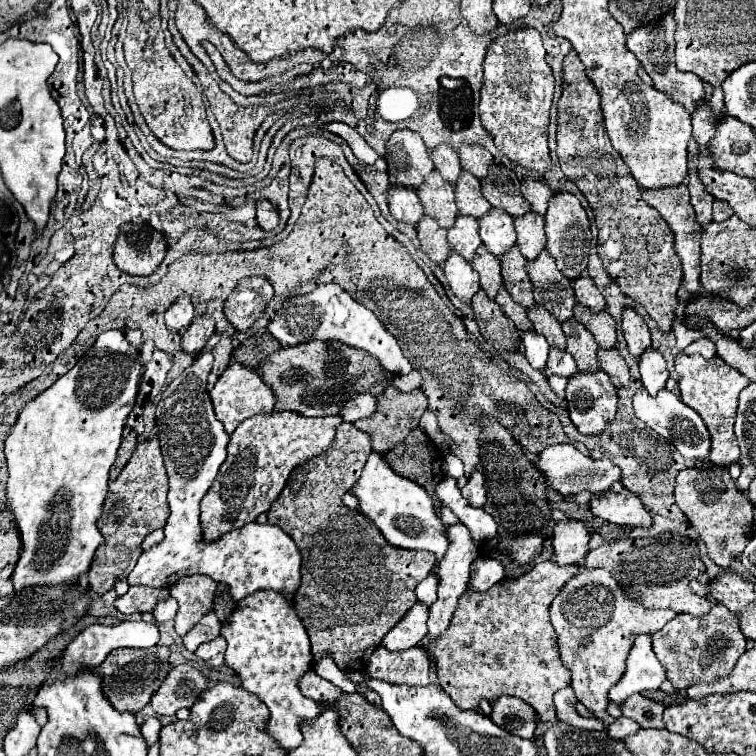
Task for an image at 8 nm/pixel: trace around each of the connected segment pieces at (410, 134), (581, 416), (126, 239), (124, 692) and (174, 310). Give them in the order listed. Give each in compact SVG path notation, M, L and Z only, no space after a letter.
M396 129L390 135L386 163L388 171L400 177L396 183L404 187L418 187L434 171L434 163L422 137L410 129Z
M594 371L594 373L574 373L574 377L568 379L566 385L566 403L570 411L570 421L576 425L576 429L582 435L598 435L604 431L606 423L610 423L616 415L616 387L612 385L606 371Z
M126 223L114 243L112 259L128 275L150 275L166 255L166 239L148 223Z
M154 645L150 649L114 649L114 653L110 653L94 671L102 677L102 693L106 693L106 699L114 705L114 709L132 713L142 711L170 671L168 655L170 649L162 645Z
M180 295L178 301L174 301L174 305L170 305L170 309L166 311L166 325L168 329L174 331L184 331L194 319L194 307L190 297Z

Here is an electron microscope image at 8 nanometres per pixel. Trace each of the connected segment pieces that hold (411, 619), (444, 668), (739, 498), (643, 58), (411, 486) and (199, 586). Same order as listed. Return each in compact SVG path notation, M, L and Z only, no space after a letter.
M416 603L398 625L394 625L382 639L382 647L390 651L404 651L410 647L416 647L420 639L428 633L426 629L426 619L428 619L428 609L422 603Z
M542 561L518 579L502 579L486 593L466 591L458 601L456 613L446 633L442 633L442 637L436 637L434 641L424 639L420 643L426 649L430 661L436 665L438 685L452 697L452 701L460 709L476 709L482 697L492 701L502 695L512 695L532 705L536 713L546 719L546 723L558 721L552 705L552 695L558 689L570 685L570 671L560 661L556 633L548 619L548 607L570 577L574 575L564 575L564 567L556 565L554 561Z
M714 463L682 469L676 477L674 499L706 543L708 557L722 569L728 569L730 563L742 555L746 543L750 541L748 531L754 515L754 507L750 505L746 495L738 491L736 481L730 477L728 469Z
M666 13L666 15L662 15L662 19L634 29L626 37L626 49L638 57L638 61L642 63L646 73L654 79L656 89L664 91L676 103L684 105L688 113L692 113L696 109L696 101L704 97L704 83L694 73L684 73L684 71L676 69L676 65L674 65L674 29L676 29L676 23L672 21L672 13Z
M370 453L362 475L350 493L358 499L358 511L362 511L362 515L366 515L378 527L390 545L400 549L426 549L432 551L436 559L442 559L446 553L446 527L440 523L440 519L436 519L434 499L424 487L394 473L380 453Z
M194 575L184 577L176 585L172 585L168 591L178 601L180 609L174 619L176 633L186 635L210 609L216 597L218 583L206 575Z

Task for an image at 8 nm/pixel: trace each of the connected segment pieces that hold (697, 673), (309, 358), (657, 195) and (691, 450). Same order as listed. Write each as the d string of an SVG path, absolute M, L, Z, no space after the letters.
M716 605L708 615L694 617L688 613L676 615L658 633L652 635L652 647L666 669L668 681L676 689L688 689L696 683L708 683L722 679L734 669L738 657L746 651L746 637L740 631L740 621L734 613Z
M308 341L294 347L284 347L272 353L256 367L256 373L274 389L274 411L296 411L304 417L338 415L340 405L358 393L382 393L388 385L400 391L412 391L422 387L422 375L414 369L408 375L392 375L382 369L376 357L366 351L358 351L340 341Z
M670 185L670 187L662 187L662 189L644 189L642 197L648 205L652 205L654 209L658 209L658 213L664 217L664 221L670 225L670 229L674 231L674 245L676 245L676 253L682 261L682 269L684 269L684 277L682 277L682 285L686 287L686 291L690 295L696 295L702 291L700 285L700 233L702 227L696 223L694 217L694 209L690 205L690 193L688 187L682 185Z
M640 387L634 393L634 413L650 429L654 429L658 435L668 439L680 451L682 457L702 459L702 457L706 457L710 453L710 433L708 433L704 421L700 419L700 415L694 409L684 405L682 399L676 397L672 391L662 389L662 391L658 391L658 395L650 395L644 387Z

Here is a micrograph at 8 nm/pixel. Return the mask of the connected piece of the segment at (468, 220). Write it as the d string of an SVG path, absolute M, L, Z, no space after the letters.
M458 215L452 229L448 229L448 243L452 251L462 255L466 261L472 261L474 251L482 243L478 235L478 221L470 215Z

